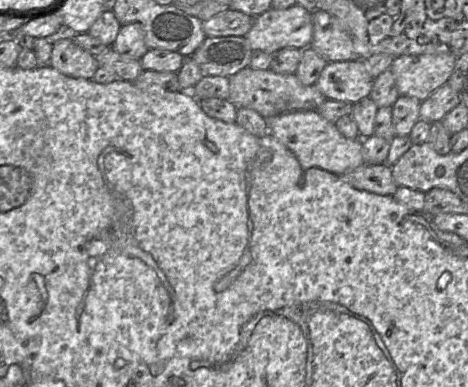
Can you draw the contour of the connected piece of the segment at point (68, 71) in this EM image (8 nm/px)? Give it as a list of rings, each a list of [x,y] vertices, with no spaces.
[[[66,35],[54,40],[49,65],[67,76],[84,79],[92,79],[99,68],[96,57]]]

